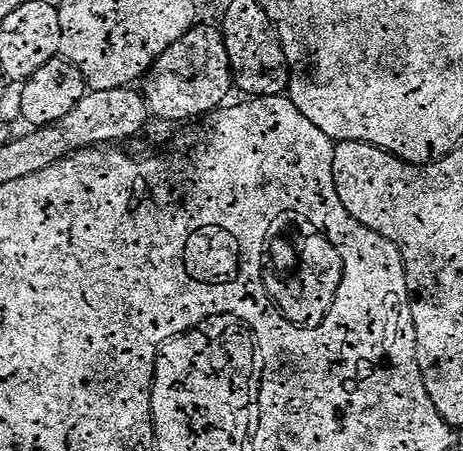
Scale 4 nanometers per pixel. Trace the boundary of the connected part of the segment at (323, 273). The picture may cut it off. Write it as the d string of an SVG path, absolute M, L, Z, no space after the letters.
M310 235L298 246L297 268L288 276L288 281L279 281L270 286L269 292L276 310L301 329L316 329L327 320L337 289L343 282L343 263L337 248L329 239Z

